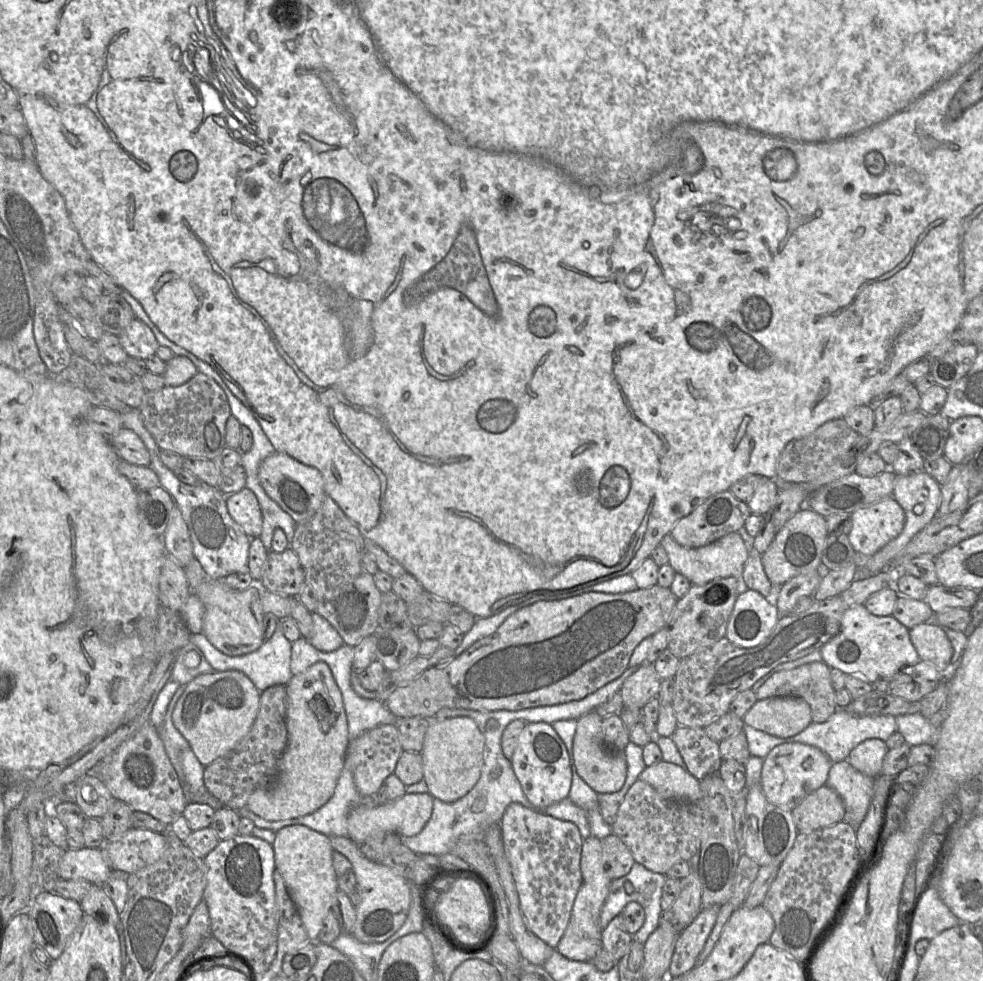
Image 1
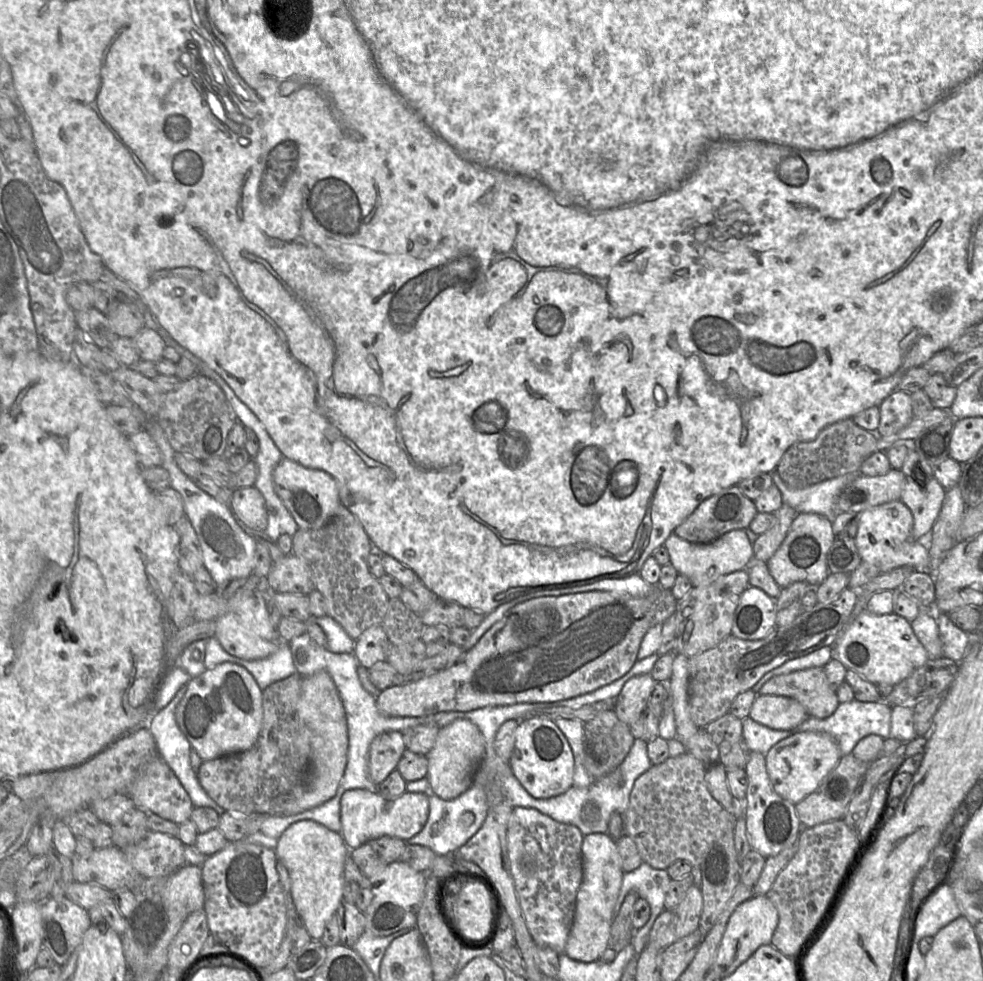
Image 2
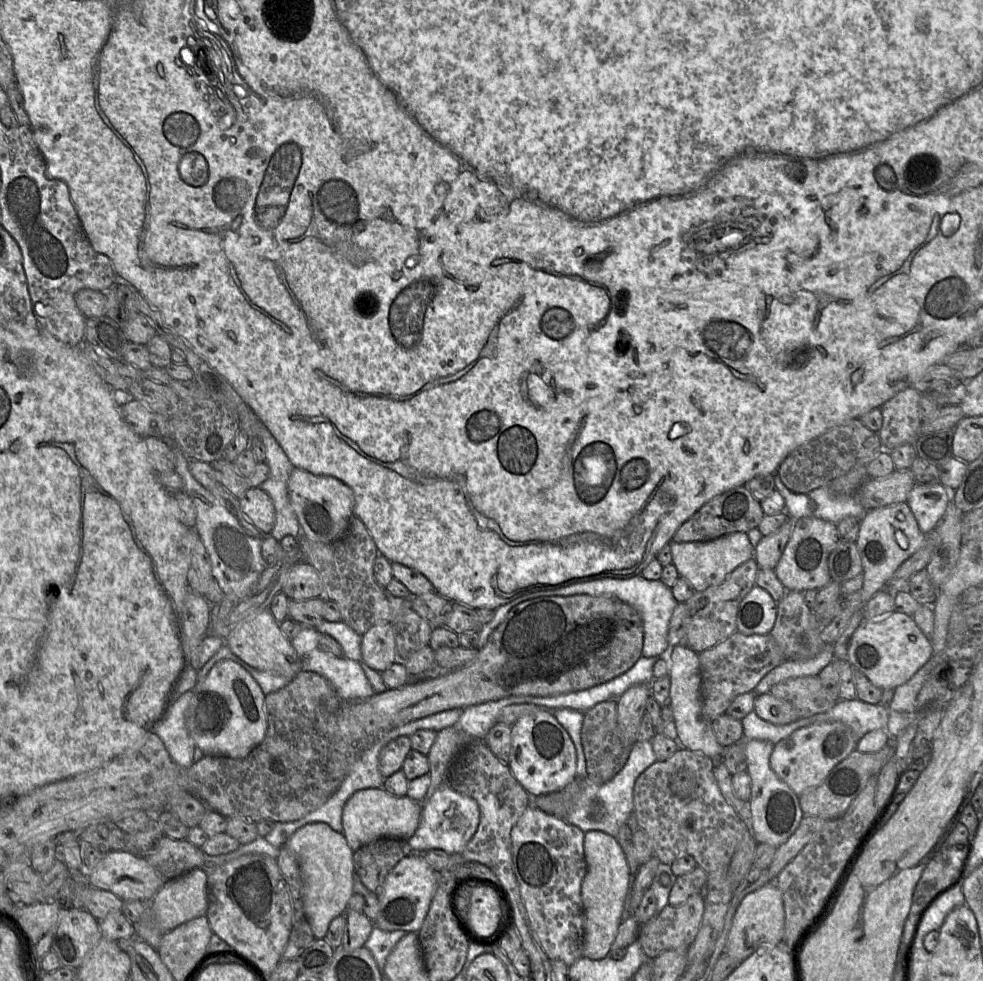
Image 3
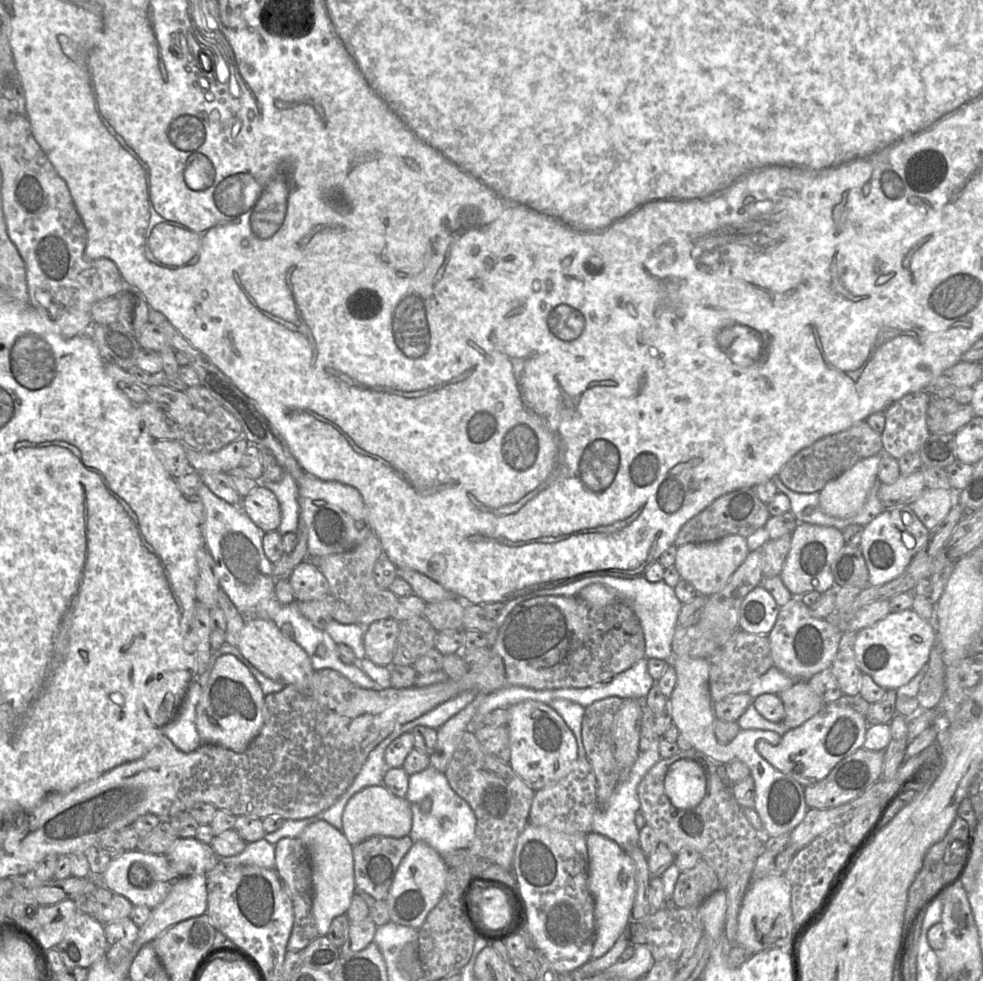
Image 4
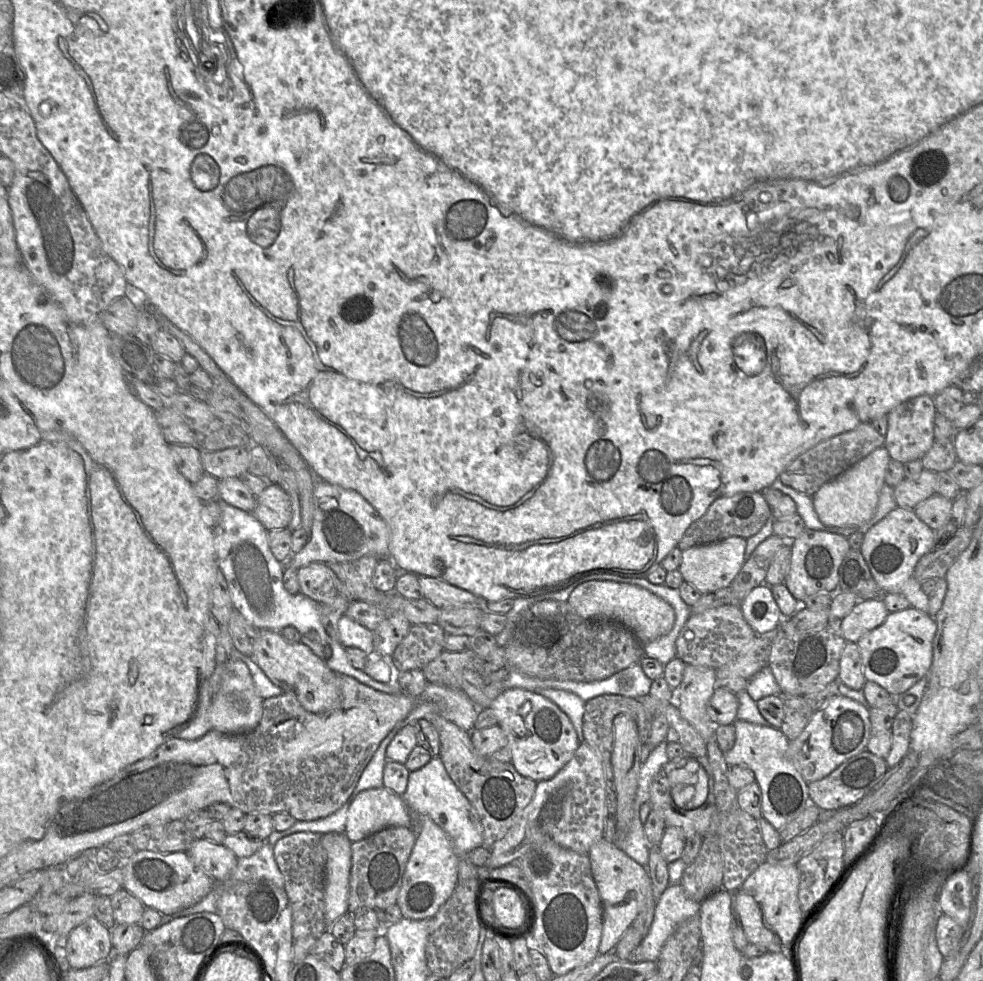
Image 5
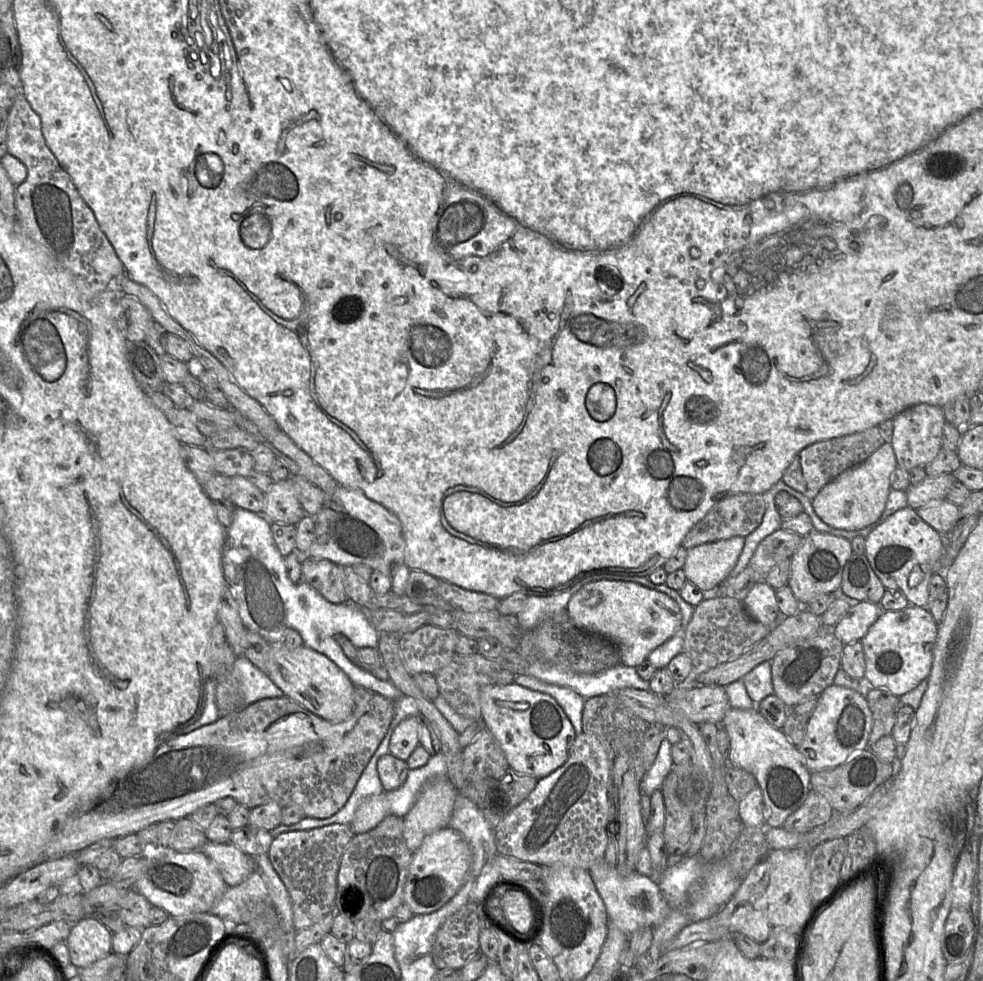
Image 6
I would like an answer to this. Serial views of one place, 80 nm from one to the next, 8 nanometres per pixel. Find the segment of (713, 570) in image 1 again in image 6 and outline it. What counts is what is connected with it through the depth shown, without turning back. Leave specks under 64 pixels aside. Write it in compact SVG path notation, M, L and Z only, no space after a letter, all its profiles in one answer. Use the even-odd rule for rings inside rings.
M736 536L688 549L682 567L687 580L706 595L713 593L729 577L744 544L745 537Z

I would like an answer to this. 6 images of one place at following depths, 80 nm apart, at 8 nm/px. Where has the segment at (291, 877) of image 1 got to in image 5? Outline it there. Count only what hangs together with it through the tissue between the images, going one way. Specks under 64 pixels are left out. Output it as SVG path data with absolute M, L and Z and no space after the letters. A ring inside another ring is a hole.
M329 832L322 837L327 852L324 889L326 929L348 911L351 843L344 832Z

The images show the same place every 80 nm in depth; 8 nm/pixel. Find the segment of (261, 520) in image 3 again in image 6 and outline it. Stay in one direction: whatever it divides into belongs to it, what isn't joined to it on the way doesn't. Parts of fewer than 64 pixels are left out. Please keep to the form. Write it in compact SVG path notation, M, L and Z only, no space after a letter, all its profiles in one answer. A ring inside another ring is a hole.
M290 479L273 482L264 493L261 513L271 523L296 525L305 515L297 491Z

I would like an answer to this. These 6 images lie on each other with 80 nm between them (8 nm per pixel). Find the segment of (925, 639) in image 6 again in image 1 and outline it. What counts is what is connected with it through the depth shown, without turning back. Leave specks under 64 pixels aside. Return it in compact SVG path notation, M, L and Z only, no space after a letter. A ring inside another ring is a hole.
M864 604L850 606L844 613L841 629L821 648L822 661L845 674L861 676L872 683L881 677L893 677L903 667L921 661L910 639L910 630L893 615L877 616Z

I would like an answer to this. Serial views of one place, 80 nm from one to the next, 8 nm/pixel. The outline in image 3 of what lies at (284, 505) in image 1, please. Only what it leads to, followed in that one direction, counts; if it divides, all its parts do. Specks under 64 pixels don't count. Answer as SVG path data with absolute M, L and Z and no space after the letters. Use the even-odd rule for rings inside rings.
M295 467L288 480L288 495L300 524L301 535L315 542L331 543L347 534L354 515L354 495L347 484L333 476L315 475Z

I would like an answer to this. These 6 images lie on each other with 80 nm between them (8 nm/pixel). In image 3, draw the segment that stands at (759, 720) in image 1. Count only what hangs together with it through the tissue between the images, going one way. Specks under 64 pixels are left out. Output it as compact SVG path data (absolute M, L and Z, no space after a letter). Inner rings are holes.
M770 693L756 696L754 711L761 719L775 725L785 725L798 720L798 714L791 702Z

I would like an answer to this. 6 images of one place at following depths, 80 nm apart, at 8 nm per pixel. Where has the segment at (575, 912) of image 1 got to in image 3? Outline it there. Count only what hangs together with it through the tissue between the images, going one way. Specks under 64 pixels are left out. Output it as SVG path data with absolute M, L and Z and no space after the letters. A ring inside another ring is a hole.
M593 830L585 833L584 855L587 872L581 886L584 912L582 957L601 960L608 956L618 933L631 871L616 838L602 831Z

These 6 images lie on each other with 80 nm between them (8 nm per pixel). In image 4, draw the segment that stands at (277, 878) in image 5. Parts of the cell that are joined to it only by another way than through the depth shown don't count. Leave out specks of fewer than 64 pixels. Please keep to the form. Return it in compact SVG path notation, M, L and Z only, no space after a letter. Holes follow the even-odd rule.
M265 839L251 842L238 855L220 857L218 865L214 869L226 871L236 866L255 865L267 869L275 869L275 845Z

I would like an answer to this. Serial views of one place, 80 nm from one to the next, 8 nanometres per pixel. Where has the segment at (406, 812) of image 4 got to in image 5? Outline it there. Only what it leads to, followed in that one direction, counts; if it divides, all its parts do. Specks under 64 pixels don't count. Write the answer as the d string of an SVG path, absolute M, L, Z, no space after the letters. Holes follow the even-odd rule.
M386 787L365 789L348 808L344 833L354 842L385 827L413 827L413 813L400 795Z

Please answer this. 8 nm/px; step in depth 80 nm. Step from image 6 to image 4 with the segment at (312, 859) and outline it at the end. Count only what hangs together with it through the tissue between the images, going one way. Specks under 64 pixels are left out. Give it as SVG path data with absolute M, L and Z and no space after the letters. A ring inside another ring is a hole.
M282 838L275 845L275 869L283 881L293 904L293 928L287 951L304 950L318 935L312 912L312 871L307 848L296 838Z

